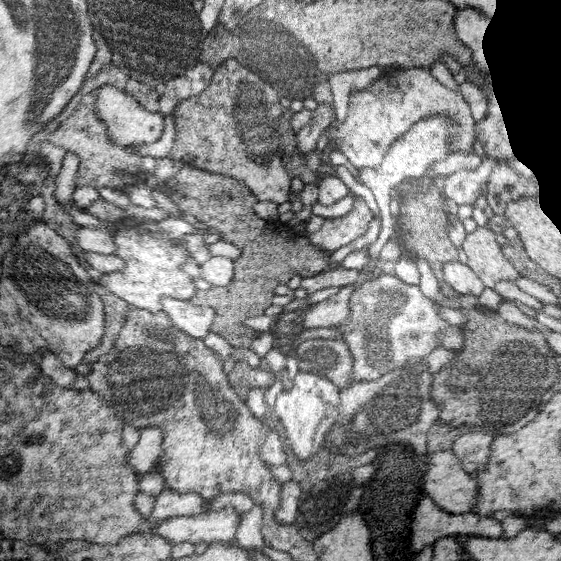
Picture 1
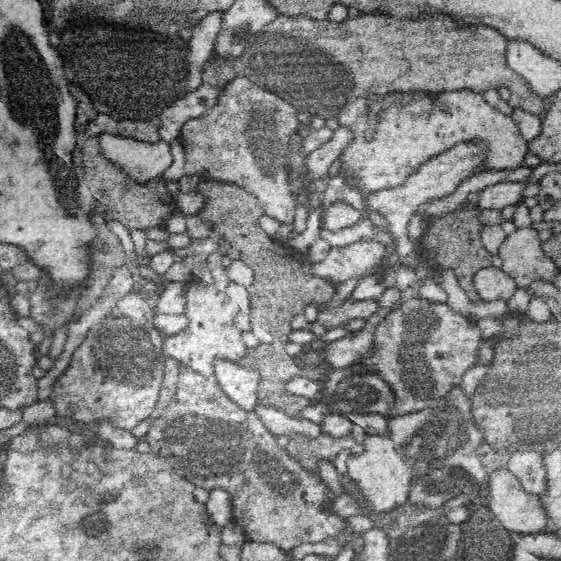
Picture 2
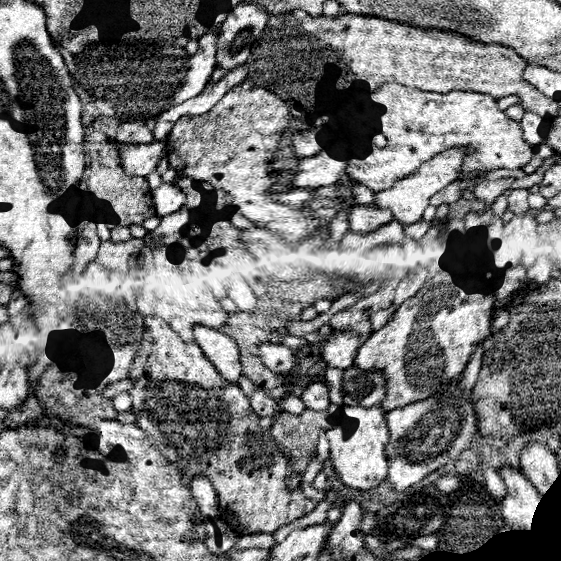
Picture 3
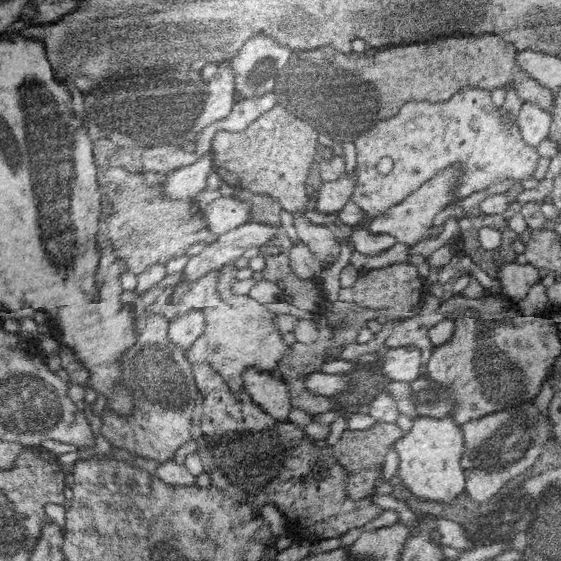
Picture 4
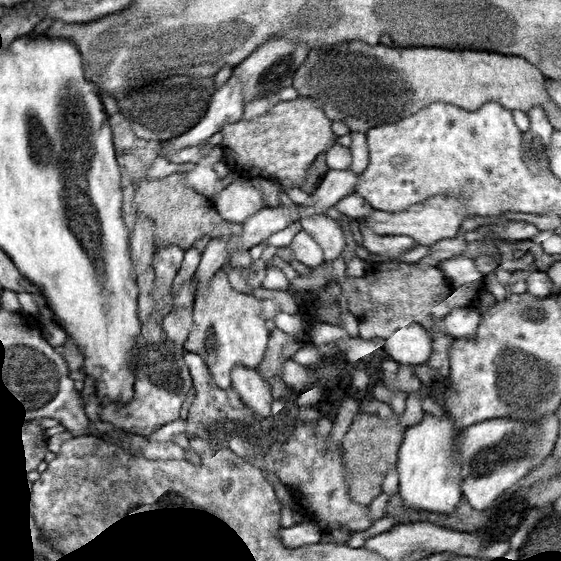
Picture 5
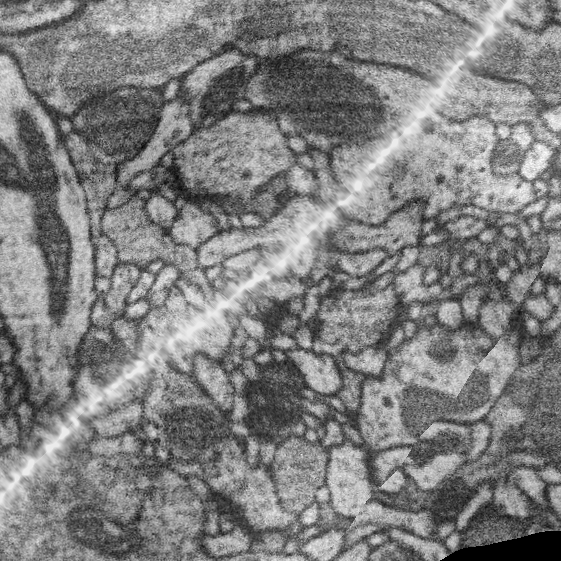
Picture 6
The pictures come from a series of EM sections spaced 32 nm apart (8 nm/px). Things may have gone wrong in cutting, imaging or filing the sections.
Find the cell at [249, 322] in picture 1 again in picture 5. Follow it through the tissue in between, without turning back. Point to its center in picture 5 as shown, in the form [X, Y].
[295, 377]

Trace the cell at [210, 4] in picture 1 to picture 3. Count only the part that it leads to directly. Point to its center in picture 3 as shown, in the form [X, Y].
[202, 65]

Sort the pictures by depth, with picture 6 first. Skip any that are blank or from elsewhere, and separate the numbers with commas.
6, 5, 4, 3, 2, 1

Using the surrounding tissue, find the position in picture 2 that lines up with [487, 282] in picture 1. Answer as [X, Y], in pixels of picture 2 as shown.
[520, 282]

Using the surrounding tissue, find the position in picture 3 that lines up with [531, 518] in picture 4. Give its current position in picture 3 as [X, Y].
[446, 519]

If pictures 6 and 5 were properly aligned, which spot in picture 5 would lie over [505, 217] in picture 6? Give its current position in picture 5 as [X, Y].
[555, 222]

